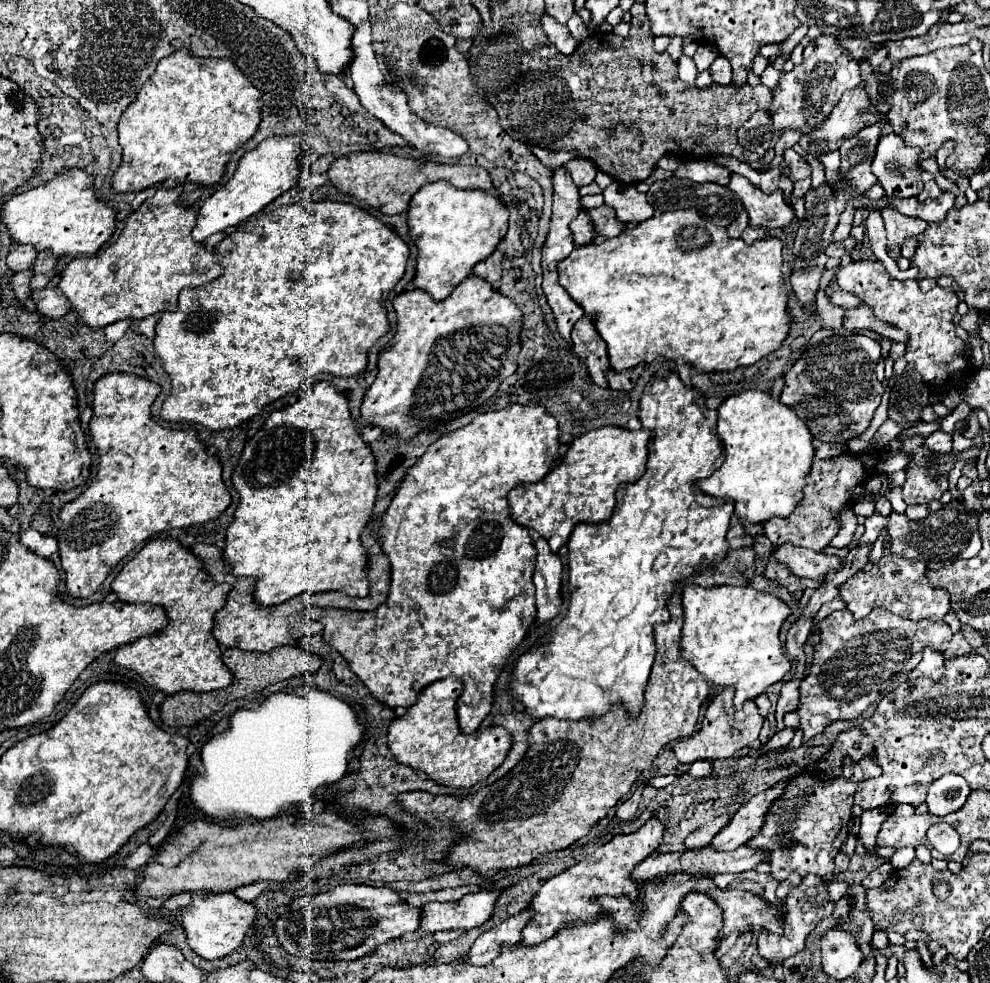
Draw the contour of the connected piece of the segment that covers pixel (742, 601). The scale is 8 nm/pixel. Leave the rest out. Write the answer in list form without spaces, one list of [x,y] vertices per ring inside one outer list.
[[[689,584],[681,592],[681,606],[685,612],[685,622],[681,630],[681,658],[687,660],[711,686],[733,686],[733,706],[737,712],[741,712],[745,700],[753,700],[791,670],[791,660],[785,656],[783,644],[779,640],[781,624],[791,614],[791,610],[777,596],[757,592],[751,586],[703,588],[697,584]]]

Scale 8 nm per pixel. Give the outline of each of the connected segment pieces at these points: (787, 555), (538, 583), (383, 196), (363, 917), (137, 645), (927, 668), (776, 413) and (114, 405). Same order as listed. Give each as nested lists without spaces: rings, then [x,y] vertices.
[[[781,544],[773,548],[771,560],[787,564],[793,576],[811,578],[815,582],[823,582],[831,570],[839,570],[843,566],[841,558],[837,556],[827,556],[823,552],[799,548],[793,544]]]
[[[537,538],[533,542],[537,550],[537,566],[533,574],[535,584],[535,606],[537,606],[537,622],[545,622],[557,616],[561,608],[561,560],[547,546],[545,538]]]
[[[351,152],[351,154],[339,156],[329,166],[327,176],[339,192],[365,202],[373,210],[387,214],[387,216],[395,216],[395,214],[405,212],[409,208],[411,196],[423,184],[429,184],[429,182],[445,180],[461,190],[491,190],[491,178],[489,178],[487,170],[483,170],[483,168],[419,162],[419,160],[401,158],[395,154],[383,154],[383,152]]]
[[[341,884],[323,894],[295,900],[291,904],[291,910],[275,922],[273,930],[277,934],[277,940],[289,954],[311,960],[355,960],[365,954],[371,954],[373,950],[377,950],[379,944],[385,944],[387,940],[395,940],[407,932],[415,932],[419,924],[421,924],[421,908],[409,906],[405,900],[399,898],[395,890],[373,888],[363,884]]]
[[[151,540],[151,542],[147,542],[143,546],[143,550],[119,570],[119,574],[115,576],[115,580],[111,584],[111,592],[121,602],[147,602],[147,604],[161,606],[167,612],[169,626],[165,630],[161,630],[159,634],[145,636],[145,638],[131,642],[131,644],[119,646],[115,650],[115,658],[113,658],[115,664],[137,672],[149,686],[153,686],[155,690],[159,690],[167,696],[177,694],[177,692],[191,692],[191,690],[197,694],[203,694],[203,692],[213,692],[213,690],[221,690],[221,688],[229,686],[231,672],[223,664],[219,644],[211,634],[213,616],[225,604],[225,594],[229,590],[231,590],[229,584],[215,584],[209,578],[209,574],[205,570],[201,570],[201,562],[191,556],[191,550],[183,548],[177,540]]]
[[[925,650],[923,652],[923,658],[921,662],[907,674],[907,682],[913,682],[915,678],[933,678],[933,680],[939,680],[943,676],[943,656],[939,652],[931,652],[931,650]]]
[[[745,390],[737,396],[729,396],[719,406],[719,418],[717,418],[717,434],[725,448],[725,462],[721,468],[717,468],[709,478],[703,478],[697,482],[697,488],[709,496],[715,498],[727,498],[735,492],[735,516],[739,520],[747,520],[751,524],[763,524],[769,518],[785,518],[793,512],[795,504],[803,498],[803,486],[805,476],[809,474],[811,460],[813,460],[813,436],[807,430],[805,424],[797,418],[797,414],[783,406],[777,398],[771,394],[765,394],[761,390]]]
[[[125,372],[103,376],[93,386],[93,418],[89,422],[89,434],[101,454],[99,468],[89,488],[73,502],[67,502],[59,512],[59,556],[65,570],[65,594],[71,598],[91,596],[103,584],[113,566],[141,542],[147,542],[159,532],[219,518],[231,504],[231,496],[221,480],[221,464],[215,456],[205,452],[195,430],[163,428],[151,418],[149,406],[159,390],[161,388],[155,382]]]

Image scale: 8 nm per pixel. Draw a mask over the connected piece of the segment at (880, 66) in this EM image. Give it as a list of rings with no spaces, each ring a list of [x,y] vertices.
[[[885,48],[873,52],[871,56],[867,56],[867,62],[871,64],[873,72],[883,72],[883,74],[885,74],[885,72],[891,70],[891,62],[889,62],[889,58],[887,58],[887,50],[885,50]]]

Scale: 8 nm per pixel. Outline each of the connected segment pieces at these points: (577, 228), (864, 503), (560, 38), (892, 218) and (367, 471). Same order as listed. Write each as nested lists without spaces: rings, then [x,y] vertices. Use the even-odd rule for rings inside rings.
[[[581,208],[581,212],[579,212],[579,216],[571,222],[571,232],[573,232],[573,238],[575,238],[575,246],[583,246],[583,244],[589,244],[591,240],[593,240],[593,236],[595,236],[595,230],[593,230],[593,226],[591,226],[591,222],[589,222],[589,218],[587,218],[587,214],[585,214],[585,210]]]
[[[863,499],[853,505],[853,512],[856,516],[867,517],[871,516],[875,510],[875,505],[872,501]]]
[[[547,12],[541,14],[541,20],[539,20],[545,36],[549,38],[549,42],[561,52],[561,54],[573,54],[575,48],[577,48],[577,40],[569,34],[567,26],[565,24],[557,24],[557,20],[553,20]]]
[[[881,208],[881,218],[885,222],[885,232],[887,232],[887,248],[895,244],[903,244],[909,238],[917,238],[925,228],[927,222],[921,218],[909,218],[899,214],[893,208]]]
[[[317,382],[313,392],[303,396],[301,400],[297,400],[293,406],[283,408],[283,410],[275,410],[267,422],[263,424],[263,428],[245,444],[245,450],[239,458],[237,468],[233,470],[233,486],[239,492],[241,500],[239,506],[235,510],[233,522],[227,528],[227,546],[223,550],[223,560],[229,566],[233,576],[257,576],[255,582],[255,602],[259,606],[275,606],[281,604],[301,592],[329,592],[329,590],[341,590],[347,596],[367,596],[369,592],[369,580],[367,580],[367,556],[365,556],[365,548],[361,546],[361,530],[367,524],[373,504],[375,504],[375,496],[377,496],[377,478],[375,478],[375,458],[369,450],[369,446],[361,440],[361,436],[357,434],[357,428],[351,420],[349,414],[349,406],[347,400],[341,392],[337,392],[333,386],[329,386],[327,382]]]

